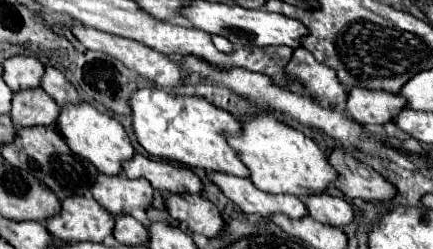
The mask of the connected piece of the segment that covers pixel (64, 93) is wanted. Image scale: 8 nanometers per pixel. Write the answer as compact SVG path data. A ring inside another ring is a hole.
M47 67L45 69L45 75L43 75L43 81L41 81L41 87L47 95L51 95L55 99L55 103L59 107L65 107L65 105L73 105L73 103L81 103L79 95L77 95L77 89L67 81L67 77L57 71L55 67Z

